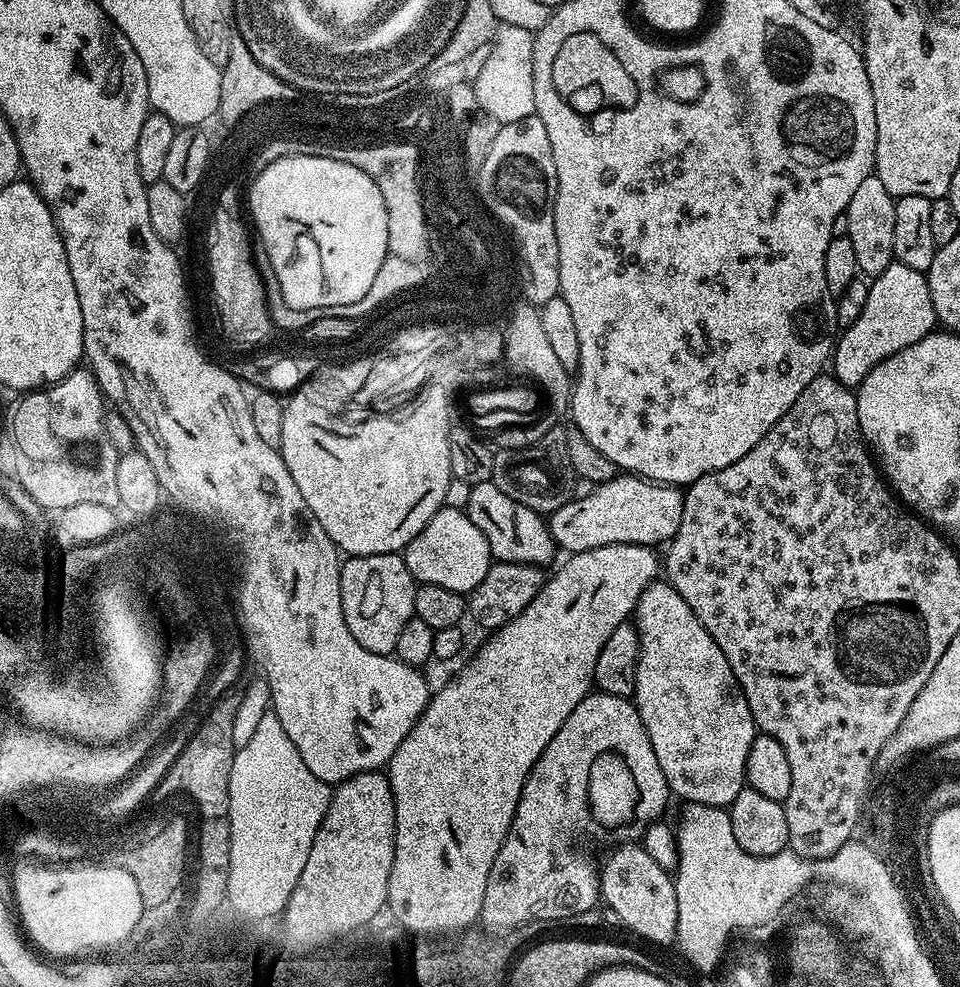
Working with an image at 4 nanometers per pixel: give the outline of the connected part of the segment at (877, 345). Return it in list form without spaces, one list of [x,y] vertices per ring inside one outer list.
[[[893,262],[869,283],[862,314],[858,314],[856,321],[839,333],[830,361],[831,371],[838,382],[855,390],[874,366],[898,354],[898,350],[906,350],[906,346],[914,346],[914,342],[929,336],[937,324],[927,275]]]

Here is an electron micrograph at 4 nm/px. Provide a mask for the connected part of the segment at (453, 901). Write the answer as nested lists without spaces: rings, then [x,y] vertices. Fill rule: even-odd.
[[[611,544],[610,546],[598,546],[585,552],[574,552],[567,557],[568,561],[557,570],[553,576],[549,575],[544,581],[542,590],[506,626],[495,629],[492,636],[476,652],[476,657],[453,678],[449,684],[444,684],[440,689],[431,693],[424,713],[414,722],[410,734],[394,750],[394,754],[386,765],[388,785],[394,798],[394,810],[396,811],[396,849],[394,850],[394,862],[390,870],[390,882],[388,883],[387,911],[392,911],[392,916],[397,920],[399,927],[408,934],[417,936],[439,936],[446,932],[460,932],[468,928],[472,923],[480,920],[482,902],[486,898],[486,882],[490,878],[490,866],[494,866],[494,858],[498,858],[498,850],[510,830],[512,820],[516,816],[516,807],[520,801],[520,795],[524,789],[526,778],[531,774],[532,768],[540,761],[541,754],[550,746],[550,738],[558,734],[562,722],[570,718],[574,706],[582,702],[594,688],[594,662],[598,662],[598,654],[602,654],[602,646],[606,646],[610,634],[618,630],[620,624],[625,623],[635,613],[636,603],[642,598],[642,594],[661,575],[662,564],[651,547],[646,544]]]

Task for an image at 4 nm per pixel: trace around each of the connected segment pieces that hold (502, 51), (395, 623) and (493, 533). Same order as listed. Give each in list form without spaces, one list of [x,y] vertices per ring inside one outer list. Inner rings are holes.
[[[508,24],[508,31],[500,29],[494,60],[490,66],[482,66],[480,77],[480,100],[500,116],[503,124],[518,122],[533,115],[536,110],[534,102],[534,36],[522,26]]]
[[[387,552],[345,559],[340,566],[342,614],[346,618],[346,626],[350,626],[350,634],[358,638],[358,646],[379,656],[392,656],[398,646],[398,637],[402,635],[402,630],[414,618],[414,594],[417,587],[417,581],[413,580],[403,555]]]
[[[491,480],[472,485],[470,502],[466,509],[470,522],[482,530],[486,542],[492,551],[493,561],[514,562],[516,564],[534,564],[545,566],[552,560],[552,555],[558,552],[556,543],[548,529],[548,521],[543,515],[502,494],[498,486]]]

